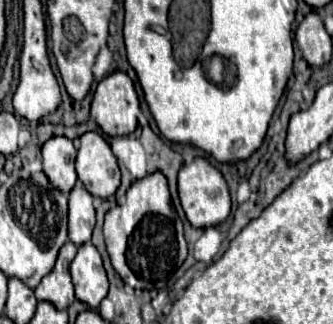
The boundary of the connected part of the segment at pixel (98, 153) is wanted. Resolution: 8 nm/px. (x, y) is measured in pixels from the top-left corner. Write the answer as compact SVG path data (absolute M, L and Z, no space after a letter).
M86 132L80 136L76 172L92 196L110 198L120 186L120 168L116 156L112 154L106 138L98 132Z

